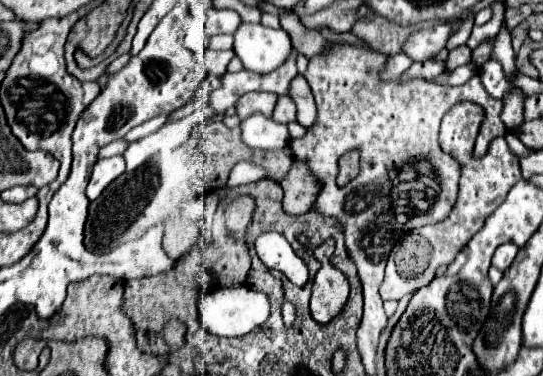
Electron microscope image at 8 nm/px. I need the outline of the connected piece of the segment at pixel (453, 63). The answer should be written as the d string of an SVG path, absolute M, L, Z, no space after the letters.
M466 44L451 50L447 59L445 59L445 73L453 71L459 65L469 63L472 60L471 56L472 51Z

